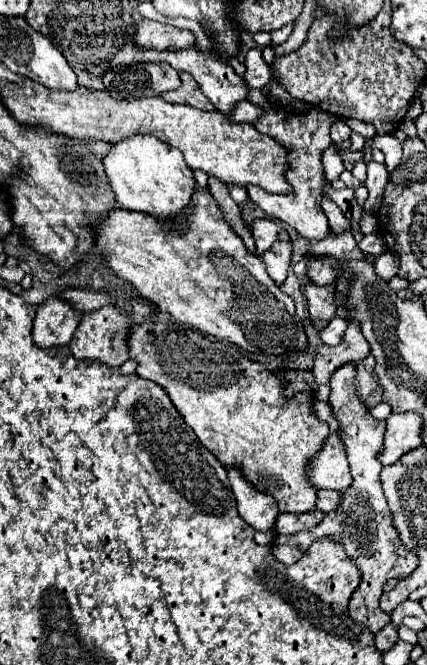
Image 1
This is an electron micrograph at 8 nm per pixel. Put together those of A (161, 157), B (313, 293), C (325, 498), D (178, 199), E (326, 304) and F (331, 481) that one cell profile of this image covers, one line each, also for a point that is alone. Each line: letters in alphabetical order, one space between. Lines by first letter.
A D
B E
C
F

